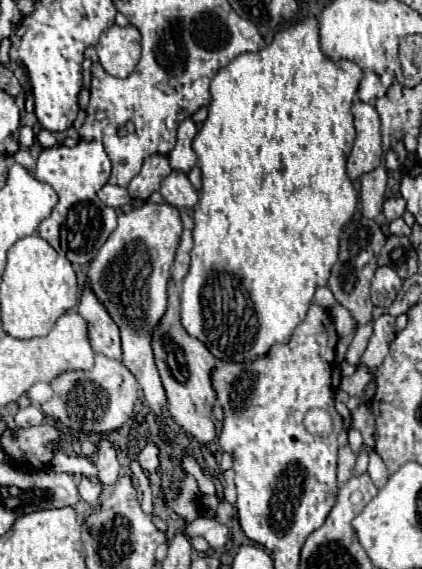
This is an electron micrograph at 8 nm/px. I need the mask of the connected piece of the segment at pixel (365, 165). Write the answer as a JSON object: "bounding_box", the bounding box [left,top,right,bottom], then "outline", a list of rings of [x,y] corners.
{"bounding_box":[347,100,383,178],"outline":[[[361,100],[353,102],[353,118],[357,138],[347,160],[347,176],[359,178],[365,172],[375,170],[381,164],[383,150],[381,146],[380,117],[373,104]]]}

